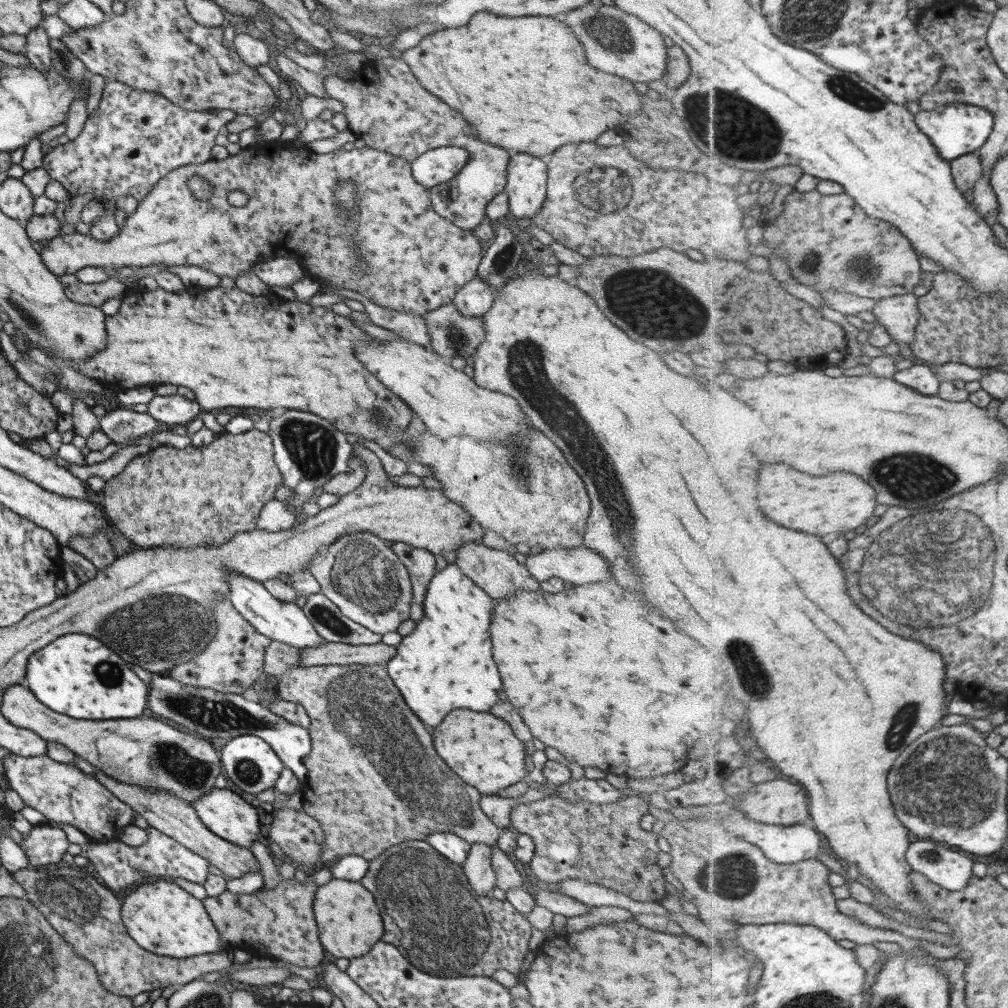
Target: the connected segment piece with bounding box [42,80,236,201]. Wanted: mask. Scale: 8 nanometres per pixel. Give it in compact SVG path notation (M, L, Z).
M108 80L103 86L97 108L90 116L86 116L79 135L74 140L62 140L58 146L48 150L42 157L42 166L48 172L49 178L59 182L69 196L94 192L94 201L102 198L115 199L117 196L131 196L137 201L143 200L168 172L186 164L203 164L210 160L215 136L222 132L224 124L233 118L236 118L236 115L231 110L217 113L209 110L185 111L153 92L133 89Z

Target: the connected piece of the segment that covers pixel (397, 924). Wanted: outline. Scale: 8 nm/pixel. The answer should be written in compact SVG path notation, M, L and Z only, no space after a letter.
M403 841L385 848L368 861L367 872L359 882L373 895L382 916L383 934L380 940L398 948L401 956L415 968L439 978L459 976L490 977L495 970L507 970L518 976L523 958L529 950L531 925L505 899L479 895L466 882L461 866L439 854L425 841Z

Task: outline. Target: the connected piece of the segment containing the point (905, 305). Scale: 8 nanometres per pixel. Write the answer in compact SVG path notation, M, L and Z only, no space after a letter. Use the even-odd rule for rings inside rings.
M907 293L880 300L873 313L893 340L904 342L907 346L914 342L921 319L918 297L915 294Z

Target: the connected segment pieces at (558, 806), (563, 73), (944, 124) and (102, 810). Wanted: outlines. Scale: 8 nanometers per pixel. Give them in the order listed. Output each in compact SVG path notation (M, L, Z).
M626 792L615 803L603 804L571 803L553 794L541 800L516 804L510 814L510 828L533 841L534 851L526 869L539 880L539 884L547 885L576 878L620 892L633 901L647 902L665 896L661 867L655 863L655 854L659 852L656 846L658 835L639 827L639 818L647 814L647 810L649 802L644 796L635 793Z
M481 11L475 13L463 28L435 31L435 34L422 38L417 46L404 50L400 58L427 92L461 112L461 116L475 128L479 140L512 154L545 158L563 144L595 140L599 134L613 130L615 124L623 124L641 109L639 93L633 84L592 68L587 64L583 50L572 30L554 17L505 18Z
M947 104L946 107L919 112L916 121L923 133L931 138L939 156L950 162L971 153L980 152L987 140L995 133L994 114L973 104Z
M8 753L1 759L5 768L3 774L24 806L41 812L46 822L51 822L53 827L65 824L77 828L89 841L107 843L115 840L125 827L134 824L136 812L113 796L98 780L82 773L74 764L61 764L43 754L25 757Z

